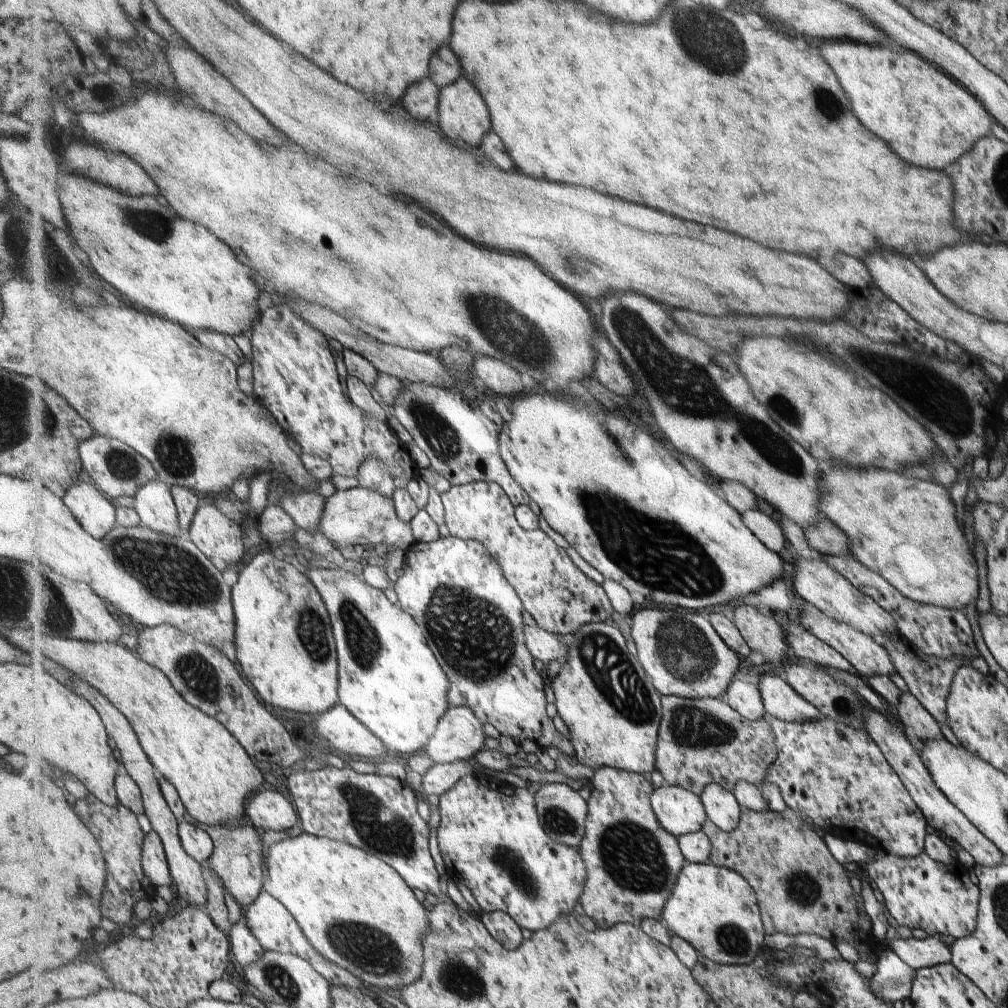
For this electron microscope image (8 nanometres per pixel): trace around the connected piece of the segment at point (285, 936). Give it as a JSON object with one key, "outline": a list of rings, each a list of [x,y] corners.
{"outline":[[[263,891],[255,902],[245,908],[245,918],[253,934],[261,941],[265,949],[272,951],[289,952],[307,959],[332,985],[337,986],[358,986],[364,988],[363,981],[351,970],[347,970],[337,963],[326,959],[307,938],[303,929],[299,926],[298,920],[291,914],[291,911],[269,891]]]}

